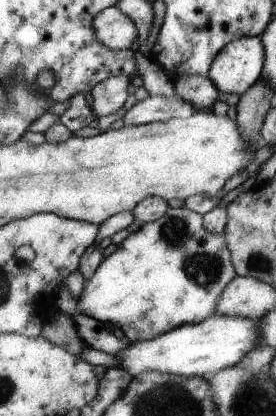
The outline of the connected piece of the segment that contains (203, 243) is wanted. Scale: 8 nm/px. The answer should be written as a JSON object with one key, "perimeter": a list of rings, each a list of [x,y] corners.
{"perimeter":[[[169,207],[160,219],[145,223],[100,263],[92,277],[84,283],[77,311],[105,325],[112,324],[130,342],[149,340],[174,328],[197,324],[212,317],[216,314],[216,304],[223,289],[236,275],[231,248],[223,234],[210,233],[202,214],[186,207]]]}

